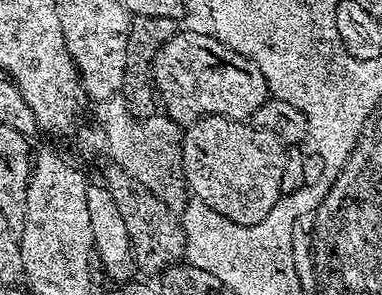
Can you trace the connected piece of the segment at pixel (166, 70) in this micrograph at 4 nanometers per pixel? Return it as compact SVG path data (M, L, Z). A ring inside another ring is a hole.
M178 32L151 55L154 94L173 123L191 124L209 114L248 120L270 97L266 80L255 64L209 35L208 38L204 34Z

